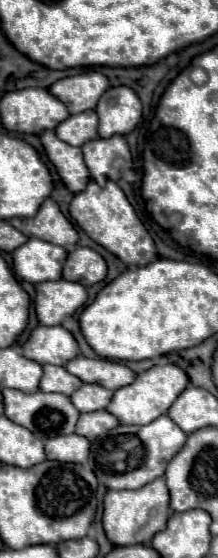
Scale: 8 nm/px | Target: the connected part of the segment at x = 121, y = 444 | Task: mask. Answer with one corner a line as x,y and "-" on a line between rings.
168,415
154,419
148,425
118,425
108,435
96,439
90,449
90,469
108,489
140,489
146,483
162,477
166,471
166,461
182,449
182,441
186,441
186,433
170,421

